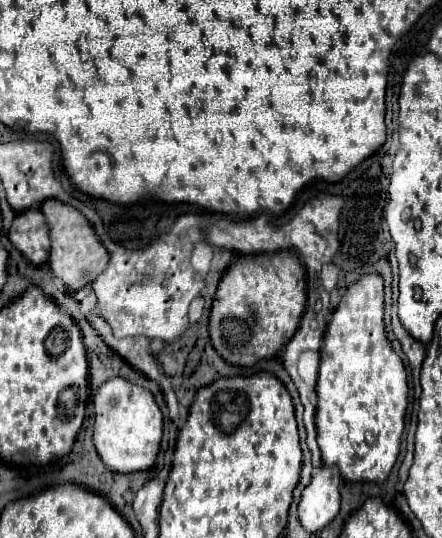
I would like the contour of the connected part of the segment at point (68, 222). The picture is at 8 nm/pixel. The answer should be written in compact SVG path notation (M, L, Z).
M46 200L40 210L46 216L48 230L50 230L52 248L48 256L48 266L54 272L54 276L60 278L72 290L80 290L92 284L96 276L106 270L108 252L98 240L98 236L94 234L94 228L90 226L90 222L76 208L72 208L70 204L58 202L58 200Z

